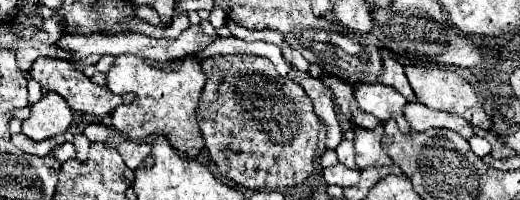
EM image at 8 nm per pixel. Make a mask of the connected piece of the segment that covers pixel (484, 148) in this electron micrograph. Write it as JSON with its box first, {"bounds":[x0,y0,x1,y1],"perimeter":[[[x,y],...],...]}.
{"bounds":[468,135,491,157],"perimeter":[[[477,135],[472,136],[468,142],[472,152],[479,157],[483,157],[491,153],[491,145],[489,142]]]}

